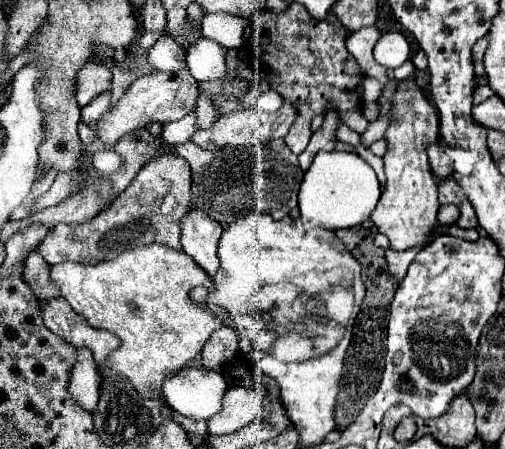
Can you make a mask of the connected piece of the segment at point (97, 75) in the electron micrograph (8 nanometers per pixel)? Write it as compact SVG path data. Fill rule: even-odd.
M87 62L87 66L83 66L83 70L79 70L77 74L77 92L75 92L77 102L85 106L101 92L111 90L111 78L113 74L107 66Z

